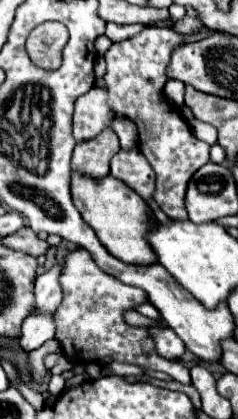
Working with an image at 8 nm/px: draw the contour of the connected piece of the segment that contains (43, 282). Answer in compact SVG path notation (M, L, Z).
M56 264L48 272L44 272L36 278L34 312L56 312L56 308L60 306L60 302L62 302L60 270L62 270L62 264Z

